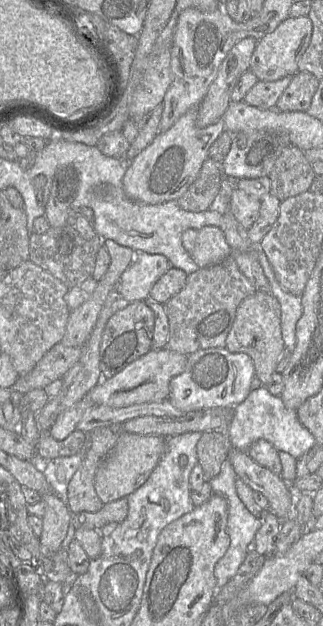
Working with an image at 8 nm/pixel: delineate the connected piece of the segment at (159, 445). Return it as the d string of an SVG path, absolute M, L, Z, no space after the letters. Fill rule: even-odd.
M121 433L115 446L98 467L94 487L102 501L108 504L127 497L145 483L165 451L165 439L158 435Z

